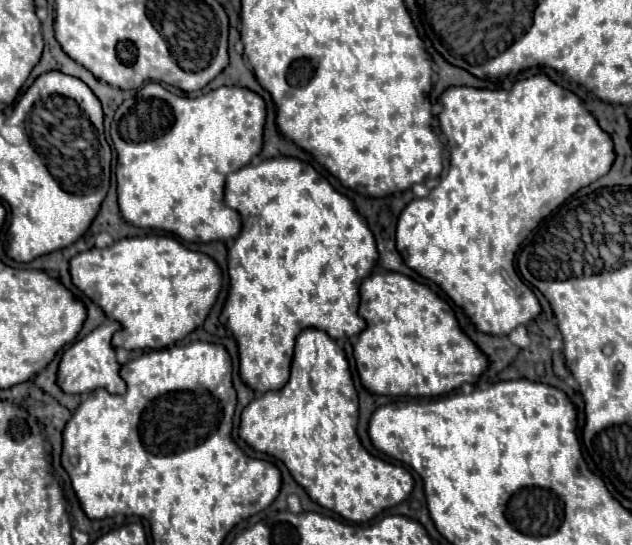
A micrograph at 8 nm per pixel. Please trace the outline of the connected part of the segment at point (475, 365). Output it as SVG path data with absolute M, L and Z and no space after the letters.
M373 272L361 282L359 316L365 318L367 328L355 344L357 372L363 386L375 394L387 396L441 396L459 390L467 382L477 382L489 368L485 352L461 330L455 310L429 286L399 274L399 272Z

